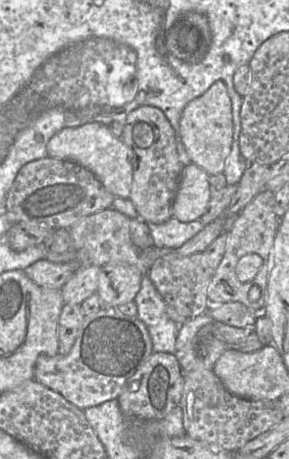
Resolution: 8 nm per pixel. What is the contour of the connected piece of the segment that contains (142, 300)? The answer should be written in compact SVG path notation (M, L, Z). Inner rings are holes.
M145 275L134 303L137 316L149 331L154 351L177 354L178 324L167 315L167 307L152 281Z

